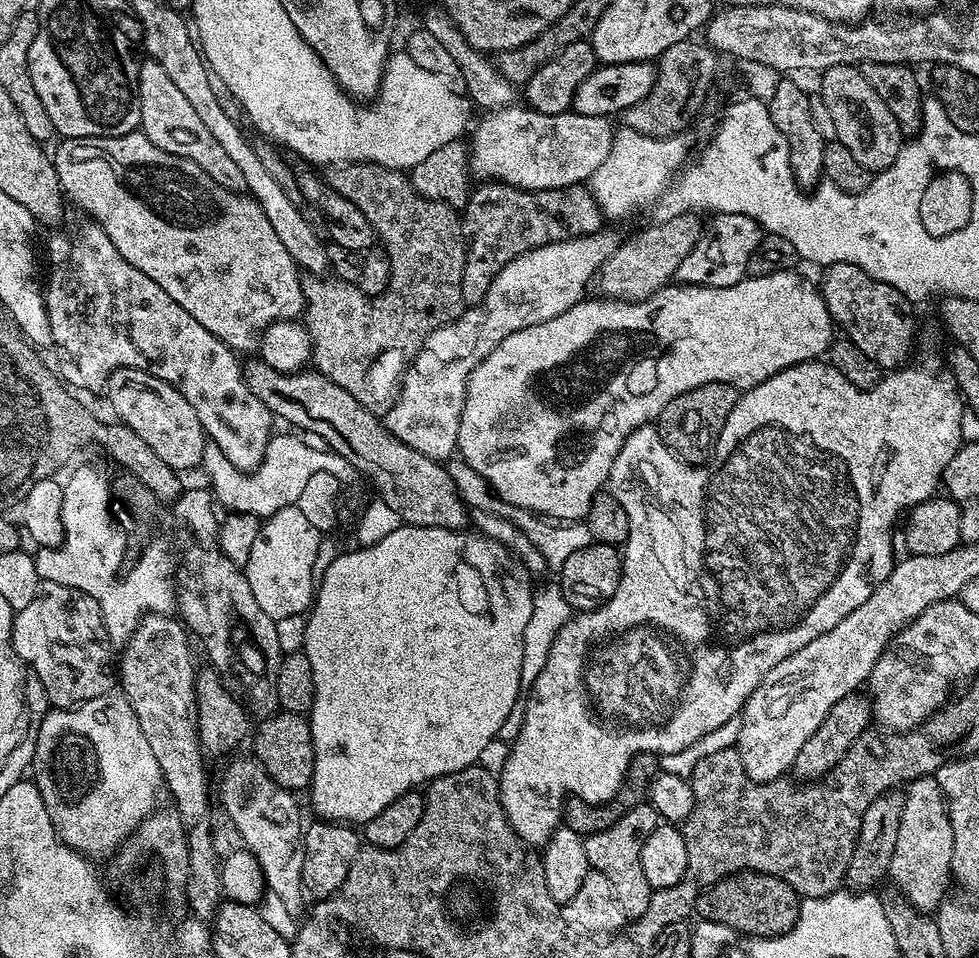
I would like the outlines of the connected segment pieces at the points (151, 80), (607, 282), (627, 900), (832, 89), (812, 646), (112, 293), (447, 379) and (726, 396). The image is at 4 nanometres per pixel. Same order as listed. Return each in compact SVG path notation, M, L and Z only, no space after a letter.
M148 58L141 63L138 94L140 128L147 140L158 146L158 150L166 150L166 154L174 154L178 158L186 158L202 166L202 170L206 170L206 174L210 174L210 178L214 178L214 182L218 182L218 186L226 190L238 193L245 191L242 170L238 170L238 165L226 154L226 150L222 150L222 145L214 138L214 134L206 130L206 125L202 122L202 118L198 118L194 106L190 106L182 90L174 86L170 74L166 74L165 67L158 61Z
M684 213L667 217L660 222L662 224L650 226L630 238L625 237L597 272L596 286L609 299L631 302L652 296L675 277L679 263L693 249L702 231L699 220L697 213Z
M641 802L621 811L610 827L603 828L601 832L591 832L590 835L583 837L589 869L600 872L602 878L606 878L606 882L614 890L614 898L618 898L618 906L622 906L625 921L637 920L646 912L646 906L650 904L654 889L648 884L642 872L640 847L642 834L654 831L661 823L660 815L652 809L651 804Z
M851 64L834 66L828 68L819 77L819 80L820 100L824 103L824 112L828 115L833 130L836 131L835 143L846 146L846 150L858 162L858 166L862 166L870 174L879 174L885 168L890 167L896 161L896 156L902 147L902 133L894 114L890 114L890 110L886 110L886 102L882 102L882 98L878 98L878 94L874 94L874 86L870 86L870 82L866 82L859 67Z
M911 554L905 557L901 564L893 563L892 573L872 594L870 608L880 615L884 624L856 624L857 613L846 614L834 630L826 630L826 634L790 654L790 658L778 662L754 694L750 694L738 717L738 751L749 778L760 784L781 779L791 769L794 758L798 758L798 750L802 750L806 738L822 726L822 718L830 714L830 706L867 681L893 636L934 602L953 599L950 593L940 592L940 584L948 584L948 560Z
M95 222L84 223L88 224L78 225L76 232L70 233L69 236L64 232L56 232L48 240L48 284L46 280L44 305L50 318L52 343L57 349L60 347L60 356L64 359L60 364L60 368L64 371L65 378L76 388L103 389L108 377L118 368L137 368L143 372L154 374L168 384L175 386L186 398L186 402L190 402L190 406L194 406L194 410L200 419L200 424L204 428L205 437L208 437L211 443L216 444L218 450L222 450L222 454L226 454L228 461L239 472L250 474L259 469L266 460L267 444L274 432L274 429L272 429L274 417L269 412L268 407L248 388L248 382L244 379L241 357L233 352L231 348L226 347L217 336L210 334L210 330L206 330L206 326L202 326L202 322L190 318L190 314L186 314L186 310L182 310L182 306L178 306L178 302L174 302L174 298L170 298L170 294L166 294L166 290L162 290L162 286L158 286L158 282L154 282L154 278L142 274L142 270L134 270L134 266L130 266L130 262L126 262L126 258L122 258L122 254L118 254L118 250L114 250L106 230L102 230L100 224Z
M405 372L399 385L398 395L393 399L382 423L396 439L401 440L416 452L437 462L447 461L447 456L458 448L460 415L464 409L464 398L468 389L468 377L464 372Z
M703 384L694 390L686 390L686 394L678 394L678 398L666 402L654 421L660 441L683 463L703 464L716 445L722 426L726 426L726 418L734 410L737 399L737 389L731 384Z

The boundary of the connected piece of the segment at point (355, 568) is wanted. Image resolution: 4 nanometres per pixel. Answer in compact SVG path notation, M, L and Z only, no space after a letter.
M409 524L395 528L378 542L357 547L357 552L344 552L334 557L325 566L324 573L321 576L319 573L314 599L310 604L312 613L302 624L302 653L312 671L312 707L306 716L312 735L310 793L312 808L320 815L317 817L321 821L363 826L367 820L374 818L374 814L386 810L386 806L390 806L390 802L399 796L405 796L407 792L419 789L439 776L477 763L481 759L479 756L487 750L488 743L497 739L507 716L517 708L522 696L519 679L522 673L523 635L526 622L530 622L534 584L528 581L523 566L498 541L472 530L455 532L449 528L419 528Z

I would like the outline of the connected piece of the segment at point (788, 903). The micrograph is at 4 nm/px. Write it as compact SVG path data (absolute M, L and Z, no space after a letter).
M741 872L719 880L701 892L694 912L699 919L730 926L741 937L763 938L789 932L800 913L801 897L786 882L762 872Z

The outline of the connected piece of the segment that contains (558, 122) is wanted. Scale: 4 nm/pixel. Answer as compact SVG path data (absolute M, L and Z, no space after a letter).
M527 106L494 108L483 113L484 116L471 129L472 142L468 153L468 168L473 177L481 176L484 182L499 182L526 190L546 190L565 188L571 184L584 184L610 154L614 124L606 116L583 116L571 110L562 114L542 114L533 112Z

